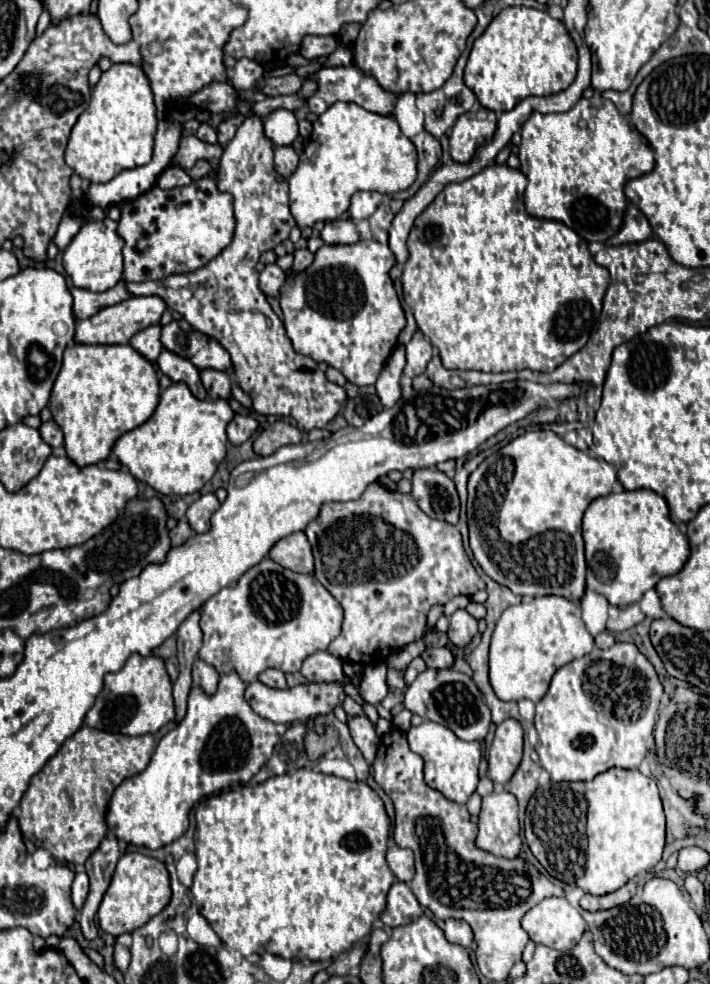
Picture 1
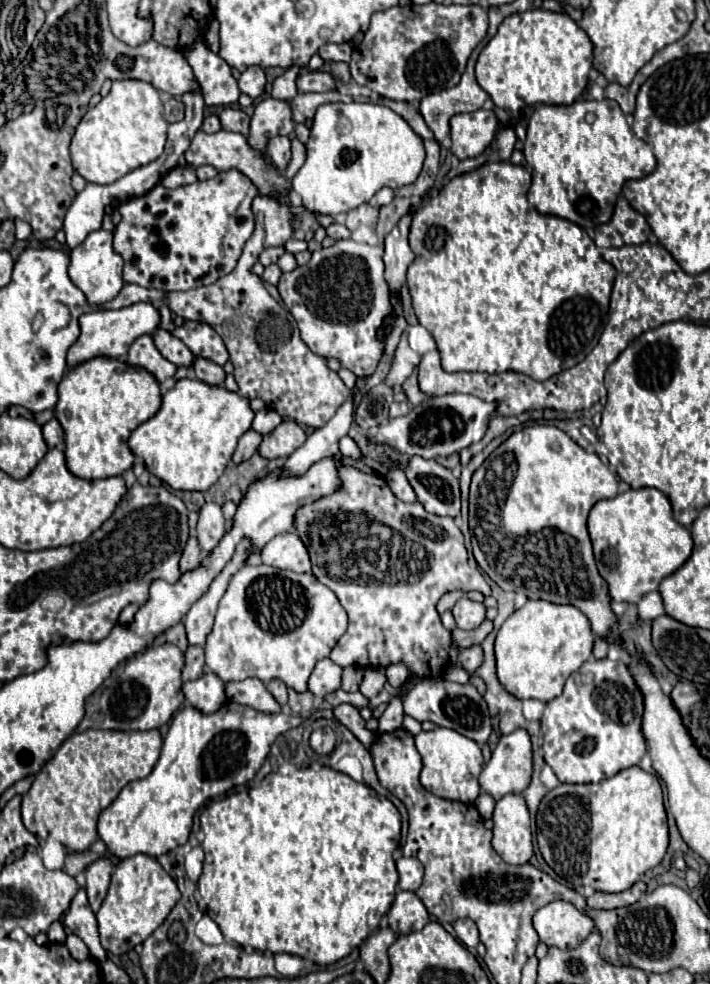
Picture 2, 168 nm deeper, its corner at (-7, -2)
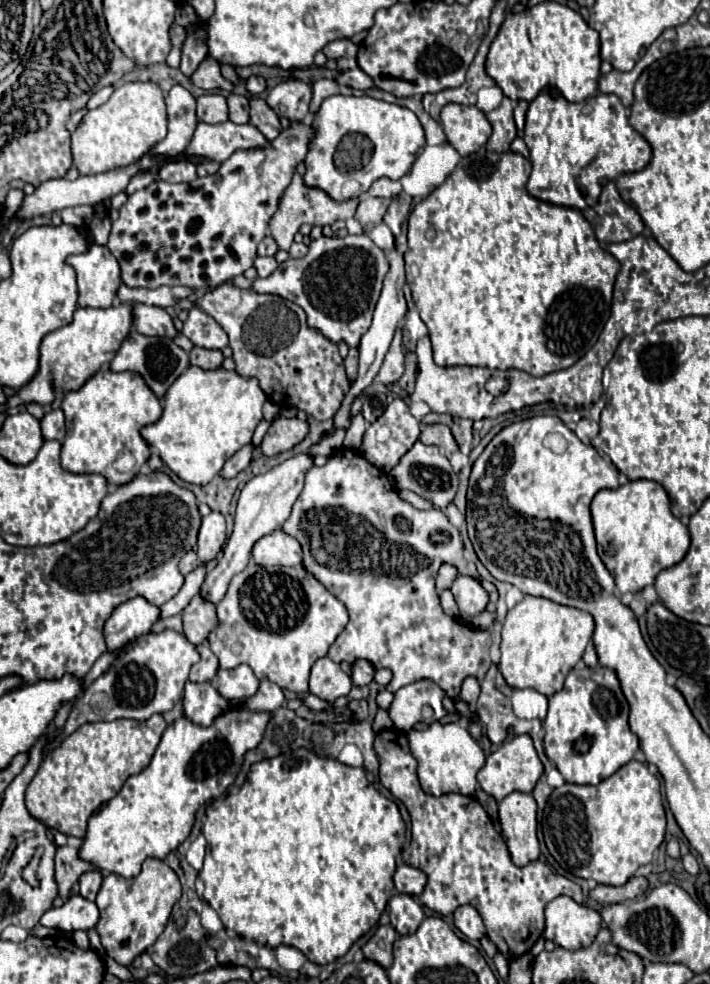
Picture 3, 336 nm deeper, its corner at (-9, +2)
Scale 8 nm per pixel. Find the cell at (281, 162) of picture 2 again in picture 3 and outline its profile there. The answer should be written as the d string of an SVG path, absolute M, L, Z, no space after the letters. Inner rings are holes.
M251 98L249 100L249 122L257 126L267 140L277 138L277 134L283 130L279 116L269 108L269 104L261 98Z

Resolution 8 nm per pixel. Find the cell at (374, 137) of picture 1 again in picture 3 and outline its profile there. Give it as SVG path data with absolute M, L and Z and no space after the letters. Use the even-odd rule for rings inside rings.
M329 96L321 104L321 110L315 114L313 128L315 138L305 158L307 172L303 180L307 186L317 186L325 190L337 202L359 196L377 178L387 176L391 180L399 180L407 174L409 166L415 162L421 148L425 146L423 126L409 108L389 104L385 100L375 100L371 96Z

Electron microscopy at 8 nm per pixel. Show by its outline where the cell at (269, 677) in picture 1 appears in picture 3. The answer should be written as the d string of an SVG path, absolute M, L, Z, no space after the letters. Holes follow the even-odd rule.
M261 680L259 690L249 700L239 702L239 708L253 708L253 712L273 714L279 706L283 706L283 702L285 702L283 690L269 680Z

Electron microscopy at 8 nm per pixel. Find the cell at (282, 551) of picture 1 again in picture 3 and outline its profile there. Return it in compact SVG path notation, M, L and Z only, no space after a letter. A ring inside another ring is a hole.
M275 530L257 540L251 556L261 566L297 566L303 560L299 542L283 530Z

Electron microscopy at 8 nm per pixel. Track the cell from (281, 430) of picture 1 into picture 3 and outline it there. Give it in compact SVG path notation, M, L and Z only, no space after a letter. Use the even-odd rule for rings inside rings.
M281 416L269 426L261 442L261 452L265 456L277 456L281 452L287 452L293 446L297 446L307 436L307 432L309 432L309 424L305 420Z

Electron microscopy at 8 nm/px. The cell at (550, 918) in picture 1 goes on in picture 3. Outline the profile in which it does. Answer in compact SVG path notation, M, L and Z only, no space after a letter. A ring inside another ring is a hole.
M557 896L551 900L545 908L545 918L543 938L553 940L565 950L587 948L601 928L601 914L577 904L569 896Z

